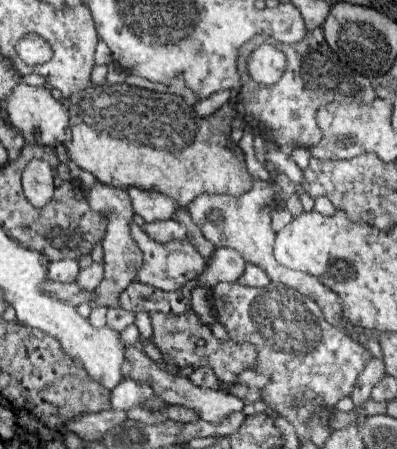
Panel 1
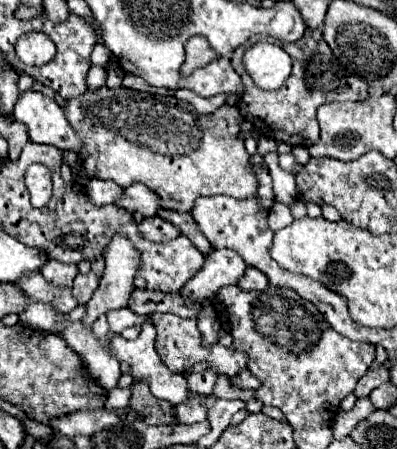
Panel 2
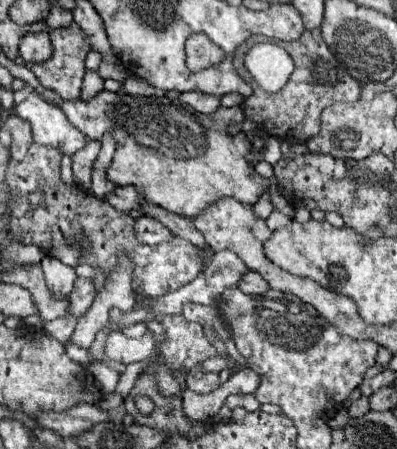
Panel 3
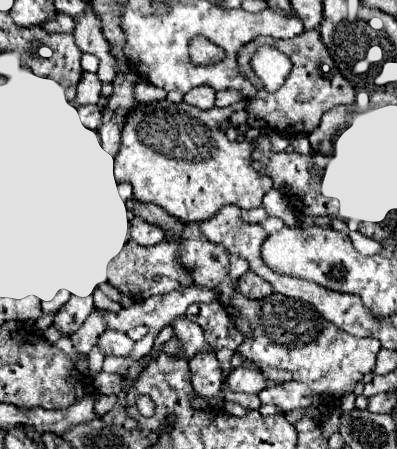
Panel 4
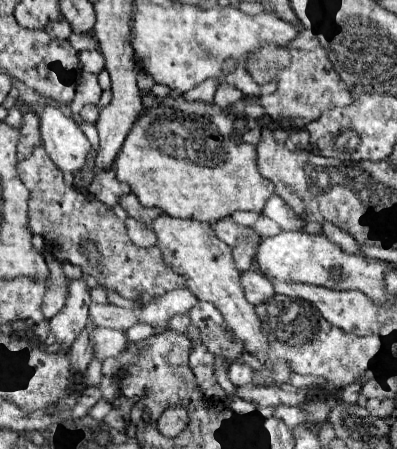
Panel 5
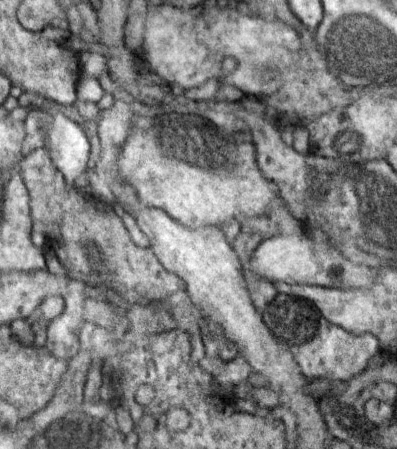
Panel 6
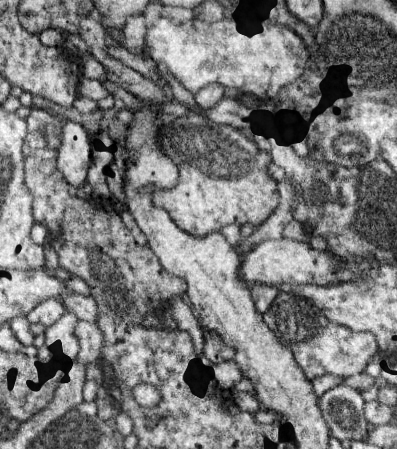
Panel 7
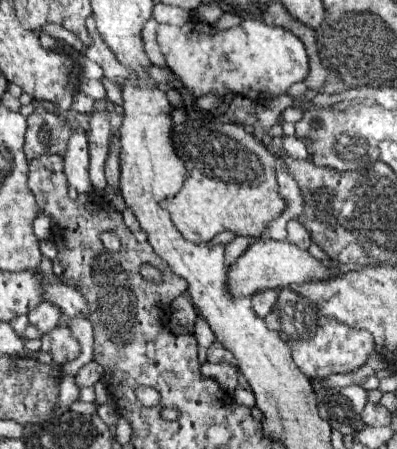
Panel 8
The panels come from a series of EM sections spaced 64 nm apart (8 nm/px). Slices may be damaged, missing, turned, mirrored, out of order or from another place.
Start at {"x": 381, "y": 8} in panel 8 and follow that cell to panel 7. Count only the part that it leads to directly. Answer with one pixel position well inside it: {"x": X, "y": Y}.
{"x": 363, "y": 40}

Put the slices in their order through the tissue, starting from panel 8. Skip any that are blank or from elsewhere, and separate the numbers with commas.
8, 7, 6, 5, 4, 3, 2, 1

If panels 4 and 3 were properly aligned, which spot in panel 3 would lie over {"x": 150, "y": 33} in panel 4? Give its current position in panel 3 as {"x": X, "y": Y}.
{"x": 150, "y": 33}

